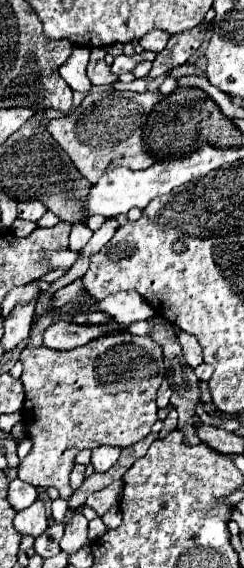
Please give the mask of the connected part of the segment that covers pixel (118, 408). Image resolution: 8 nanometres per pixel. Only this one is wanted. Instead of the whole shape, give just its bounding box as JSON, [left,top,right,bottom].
[18,331,166,499]

